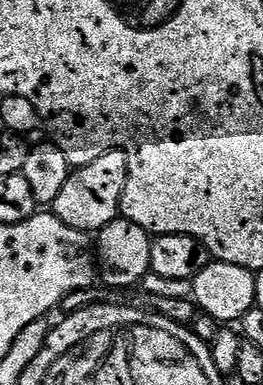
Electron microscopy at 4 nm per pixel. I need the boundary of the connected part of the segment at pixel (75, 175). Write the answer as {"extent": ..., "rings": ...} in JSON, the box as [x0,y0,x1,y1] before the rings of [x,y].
{"extent":[50,149,128,235],"rings":[[[112,149],[90,163],[73,168],[66,179],[66,187],[50,206],[62,223],[92,235],[106,228],[111,221],[121,216],[120,200],[126,191],[128,178],[128,155],[123,149]]]}

